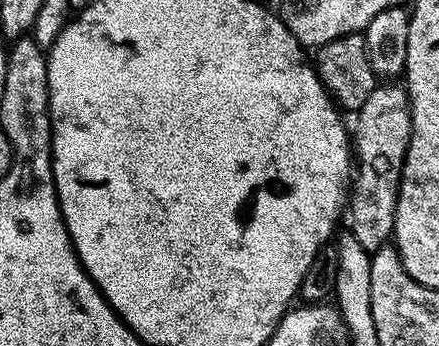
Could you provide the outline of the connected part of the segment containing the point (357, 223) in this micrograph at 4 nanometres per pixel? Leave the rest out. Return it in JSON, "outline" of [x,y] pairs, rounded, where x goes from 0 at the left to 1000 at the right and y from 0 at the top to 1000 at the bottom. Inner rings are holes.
{"outline":[[[872,234],[847,266],[847,277],[838,277],[829,312],[811,321],[811,341],[815,457],[811,445],[811,500],[802,514],[802,558],[793,572],[793,671],[811,682],[811,697],[847,737],[882,711],[897,685],[907,546],[916,529],[916,488],[938,393],[934,269],[925,263],[923,246],[904,234]]]}

